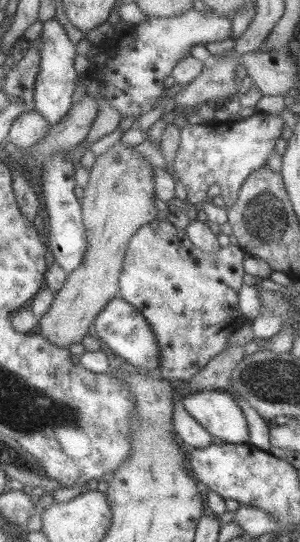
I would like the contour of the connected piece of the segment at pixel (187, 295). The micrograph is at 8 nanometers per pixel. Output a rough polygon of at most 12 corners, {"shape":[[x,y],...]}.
{"shape":[[153,220],[118,297],[155,334],[168,381],[221,353],[246,253]]}

